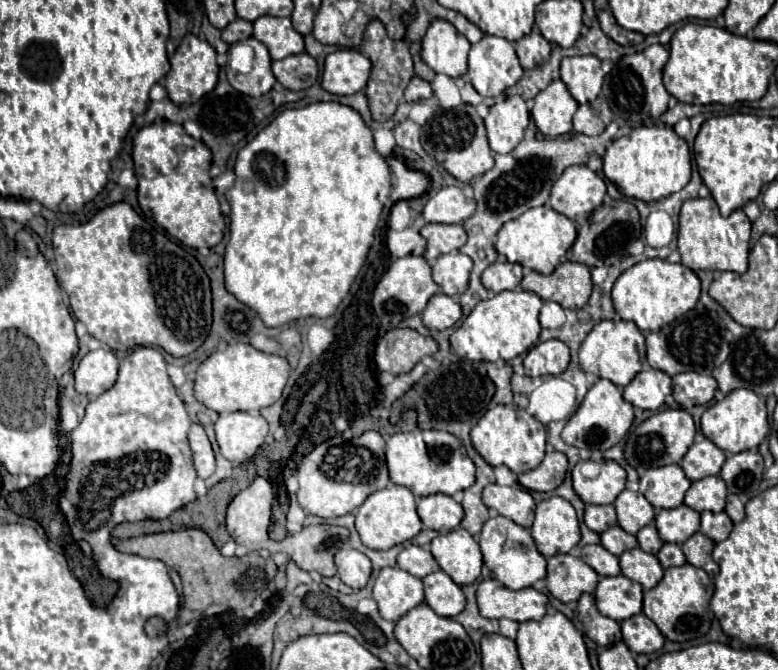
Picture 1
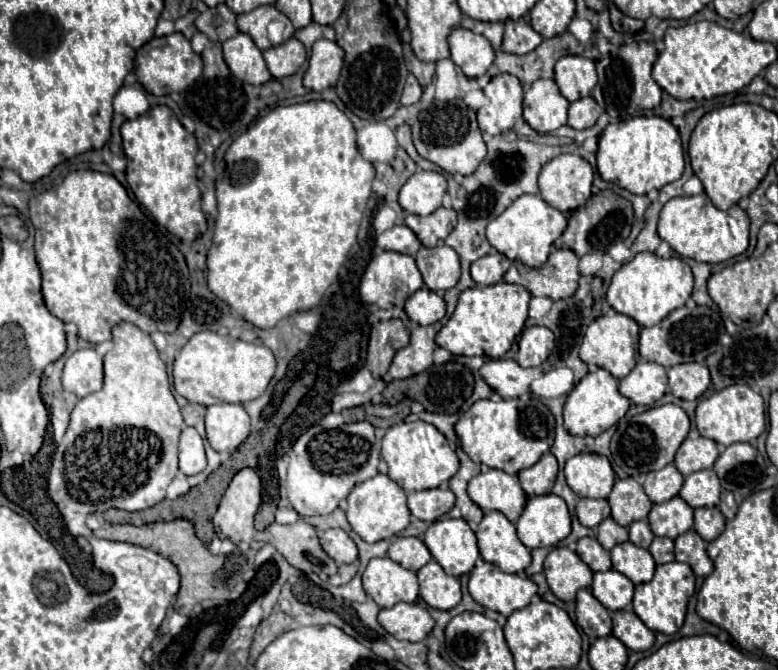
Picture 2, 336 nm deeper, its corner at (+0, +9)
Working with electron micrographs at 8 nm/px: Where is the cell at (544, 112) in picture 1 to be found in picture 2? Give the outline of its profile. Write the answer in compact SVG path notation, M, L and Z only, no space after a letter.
M536 80L524 94L524 120L540 134L548 134L566 124L568 100L560 96L554 80Z

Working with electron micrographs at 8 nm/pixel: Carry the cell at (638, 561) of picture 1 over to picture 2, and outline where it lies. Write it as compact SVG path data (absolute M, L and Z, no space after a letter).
M624 542L624 544L616 544L610 550L610 556L612 556L612 568L628 576L634 584L644 584L652 580L656 564L648 550L632 542Z

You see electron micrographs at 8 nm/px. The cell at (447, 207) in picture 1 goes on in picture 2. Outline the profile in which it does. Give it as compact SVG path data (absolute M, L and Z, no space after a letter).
M416 170L400 188L398 204L408 214L428 216L442 206L444 194L446 194L446 178L442 174Z

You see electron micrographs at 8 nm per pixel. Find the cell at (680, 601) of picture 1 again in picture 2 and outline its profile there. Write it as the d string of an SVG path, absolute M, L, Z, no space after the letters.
M668 562L668 564L660 564L656 566L656 574L650 582L646 584L638 584L634 590L634 612L638 614L638 618L654 632L662 632L662 634L674 634L680 630L680 626L684 624L684 616L686 616L686 604L688 598L694 594L694 574L692 568L688 564L682 562Z

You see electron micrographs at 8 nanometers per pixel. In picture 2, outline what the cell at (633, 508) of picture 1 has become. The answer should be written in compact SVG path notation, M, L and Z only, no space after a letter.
M634 478L618 480L608 496L608 502L612 508L612 518L620 526L630 526L636 520L644 520L652 508L642 484L638 484Z

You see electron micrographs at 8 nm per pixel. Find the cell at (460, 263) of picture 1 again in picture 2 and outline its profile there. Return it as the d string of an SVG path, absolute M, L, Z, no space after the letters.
M438 244L434 248L420 248L416 254L418 270L424 284L434 292L444 292L452 288L460 278L460 260L452 248Z

